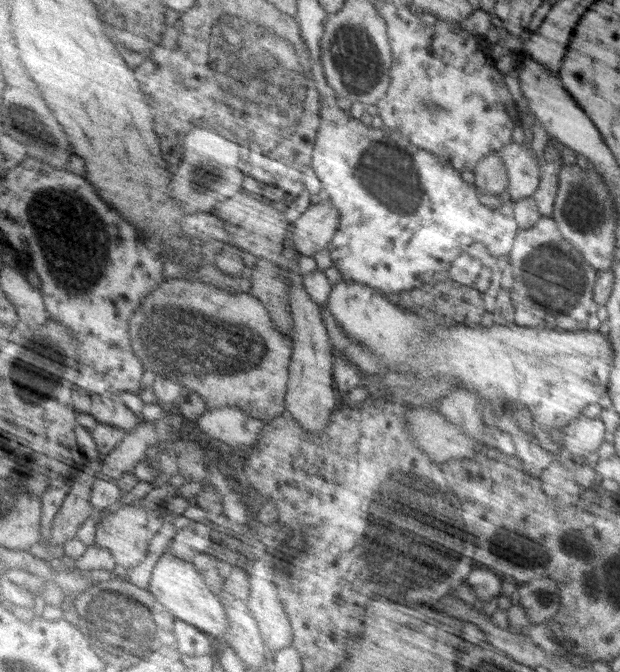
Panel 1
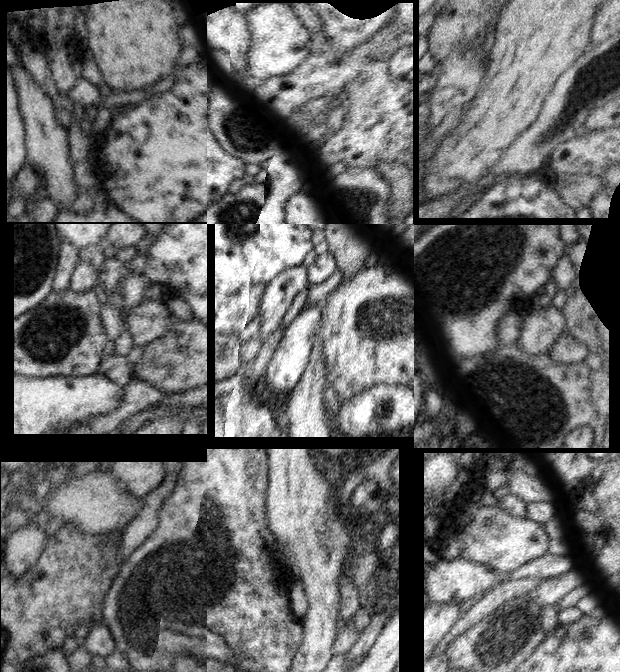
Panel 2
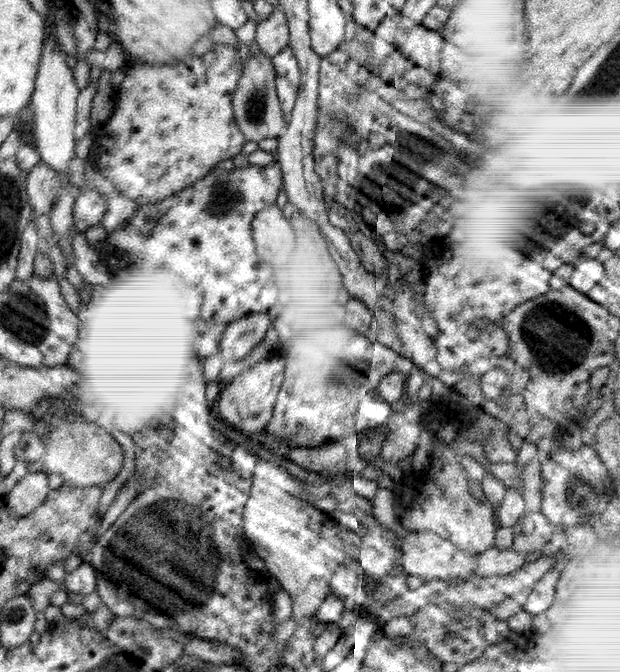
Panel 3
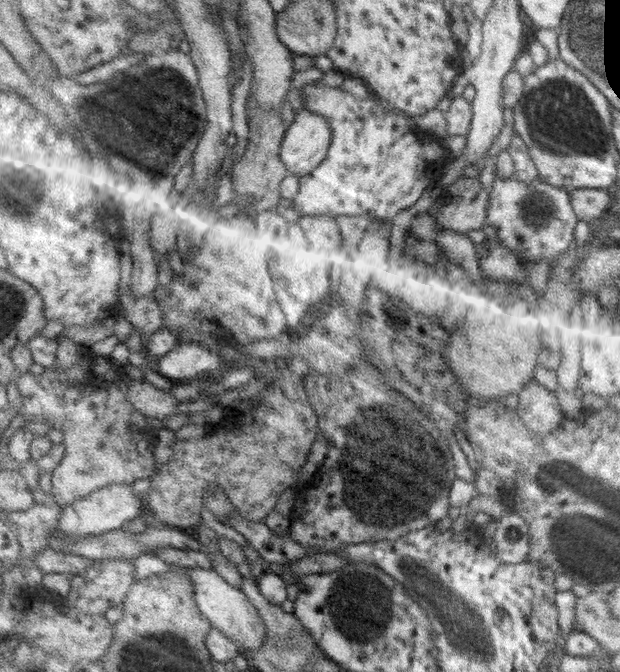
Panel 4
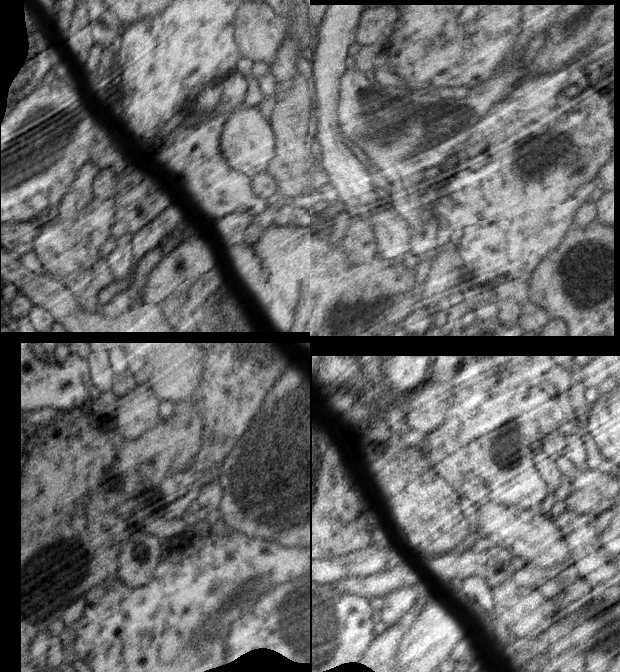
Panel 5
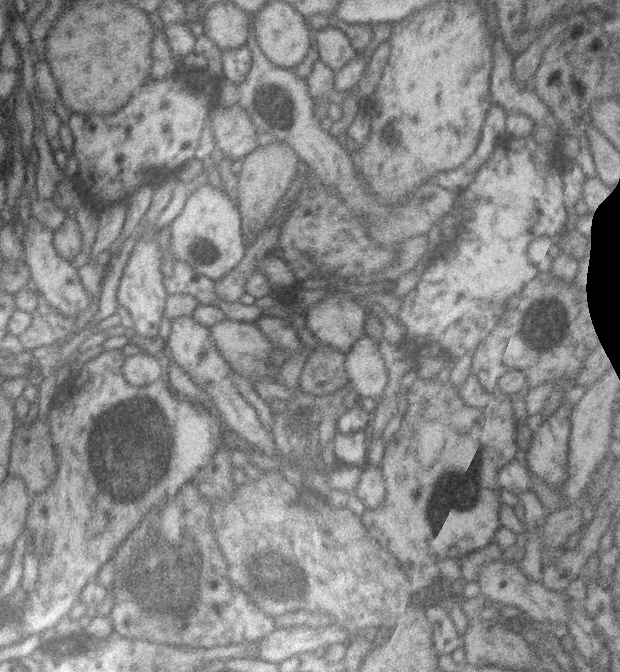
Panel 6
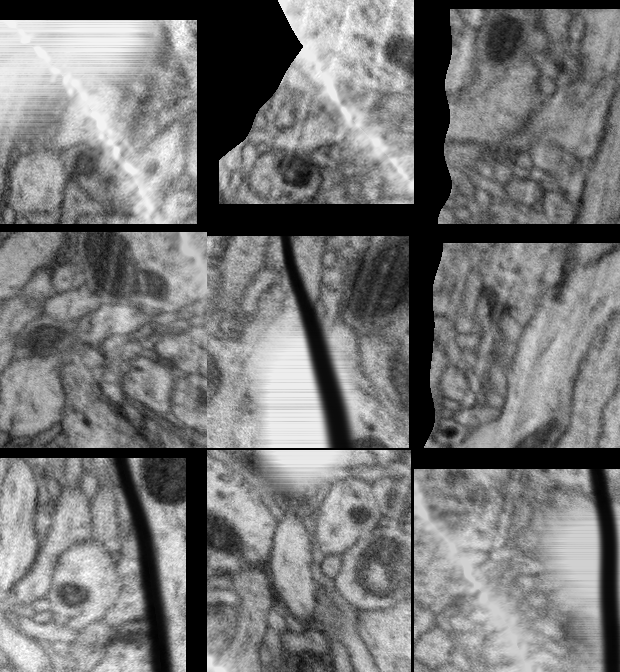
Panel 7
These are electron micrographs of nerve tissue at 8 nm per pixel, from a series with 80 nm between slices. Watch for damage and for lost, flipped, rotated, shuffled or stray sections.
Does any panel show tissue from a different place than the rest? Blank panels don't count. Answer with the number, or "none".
7

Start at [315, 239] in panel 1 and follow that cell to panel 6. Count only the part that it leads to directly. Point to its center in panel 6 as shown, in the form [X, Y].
[206, 231]

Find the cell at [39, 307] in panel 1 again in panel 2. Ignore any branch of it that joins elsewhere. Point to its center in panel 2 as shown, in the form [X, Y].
[538, 335]

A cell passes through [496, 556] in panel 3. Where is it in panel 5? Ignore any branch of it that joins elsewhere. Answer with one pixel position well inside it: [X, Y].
[578, 530]

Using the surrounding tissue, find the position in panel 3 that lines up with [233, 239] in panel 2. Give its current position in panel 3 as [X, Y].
[198, 229]

